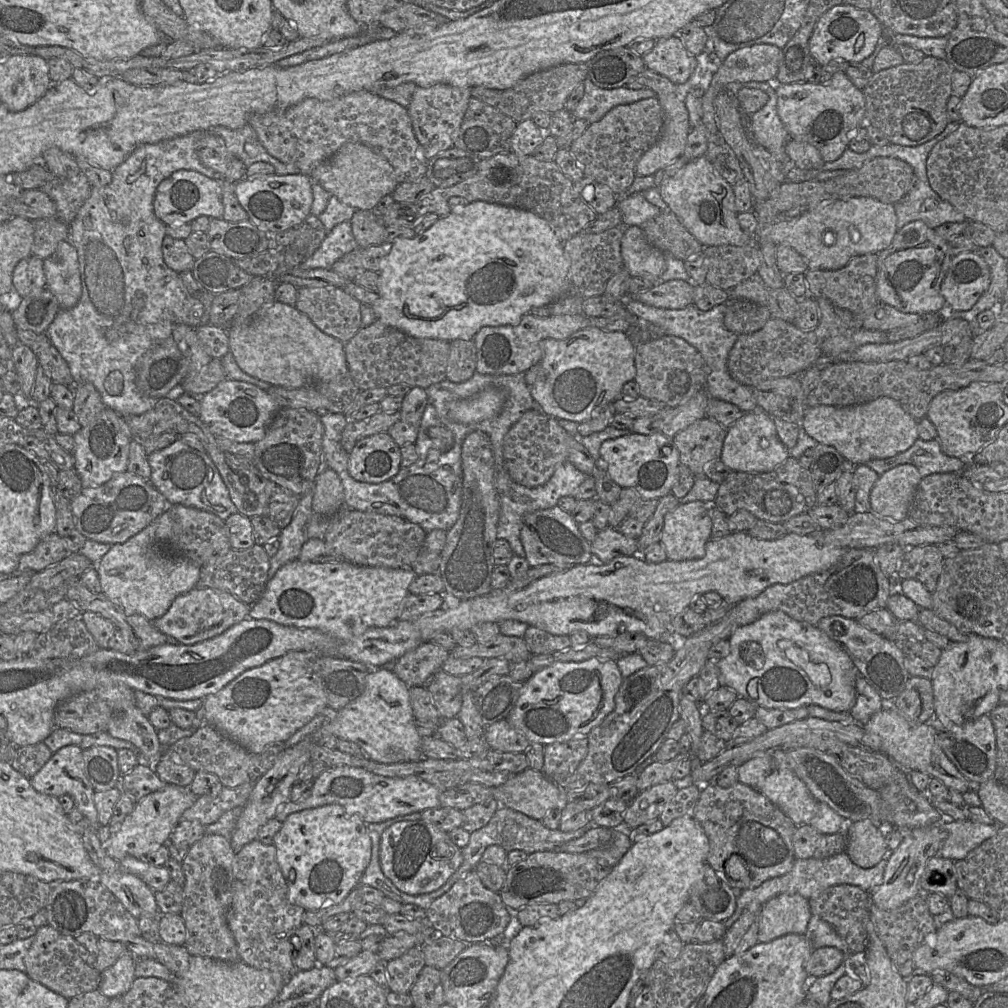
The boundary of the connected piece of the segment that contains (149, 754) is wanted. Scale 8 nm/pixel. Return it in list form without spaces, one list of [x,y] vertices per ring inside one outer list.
[[[132,705],[116,713],[106,732],[114,738],[132,743],[140,752],[142,760],[155,771],[166,747],[161,745],[155,727],[139,708]]]

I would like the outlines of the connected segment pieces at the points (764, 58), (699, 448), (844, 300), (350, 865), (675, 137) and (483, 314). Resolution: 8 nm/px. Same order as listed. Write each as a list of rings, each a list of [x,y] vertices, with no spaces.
[[[755,44],[752,46],[740,48],[729,54],[720,64],[717,72],[714,74],[709,89],[702,98],[701,123],[706,127],[710,134],[718,134],[716,123],[716,114],[714,108],[714,99],[730,83],[746,82],[767,82],[775,79],[778,72],[778,65],[781,59],[781,48],[772,44]]]
[[[707,416],[694,422],[672,438],[674,445],[679,451],[680,464],[690,468],[696,476],[703,475],[705,464],[719,459],[726,434],[726,427],[711,420]]]
[[[865,254],[853,258],[847,265],[837,270],[808,269],[804,275],[807,284],[807,297],[816,300],[825,298],[840,308],[860,316],[879,302],[877,297],[878,254]]]
[[[327,804],[316,808],[304,809],[299,812],[291,813],[284,822],[280,830],[273,839],[273,845],[276,847],[276,860],[280,866],[282,874],[288,886],[288,900],[290,903],[304,908],[306,911],[317,911],[326,905],[333,905],[341,902],[346,896],[360,885],[360,879],[370,863],[372,855],[372,842],[367,832],[367,825],[374,823],[365,823],[358,814],[350,814],[340,804]]]
[[[682,92],[657,97],[663,110],[663,131],[658,141],[637,162],[636,175],[652,175],[682,157],[691,131],[686,95]]]
[[[474,201],[463,208],[453,208],[446,216],[440,217],[430,228],[414,237],[397,237],[388,245],[388,253],[379,272],[378,299],[371,305],[377,318],[385,324],[404,333],[426,339],[438,339],[448,342],[470,340],[483,327],[515,326],[532,308],[549,306],[570,291],[570,260],[563,248],[563,242],[557,237],[548,221],[537,214],[516,208],[483,201]]]

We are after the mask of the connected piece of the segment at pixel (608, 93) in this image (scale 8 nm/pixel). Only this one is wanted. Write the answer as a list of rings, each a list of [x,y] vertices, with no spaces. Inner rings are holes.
[[[588,77],[583,81],[583,85],[584,95],[572,110],[572,114],[575,119],[584,119],[589,124],[599,121],[615,106],[656,96],[653,90],[645,87],[639,90],[625,86],[611,89],[600,88]]]

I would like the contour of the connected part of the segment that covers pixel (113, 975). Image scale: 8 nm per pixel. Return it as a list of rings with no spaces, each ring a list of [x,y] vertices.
[[[130,952],[123,954],[112,966],[101,973],[98,990],[109,999],[128,992],[135,978],[135,958]]]

